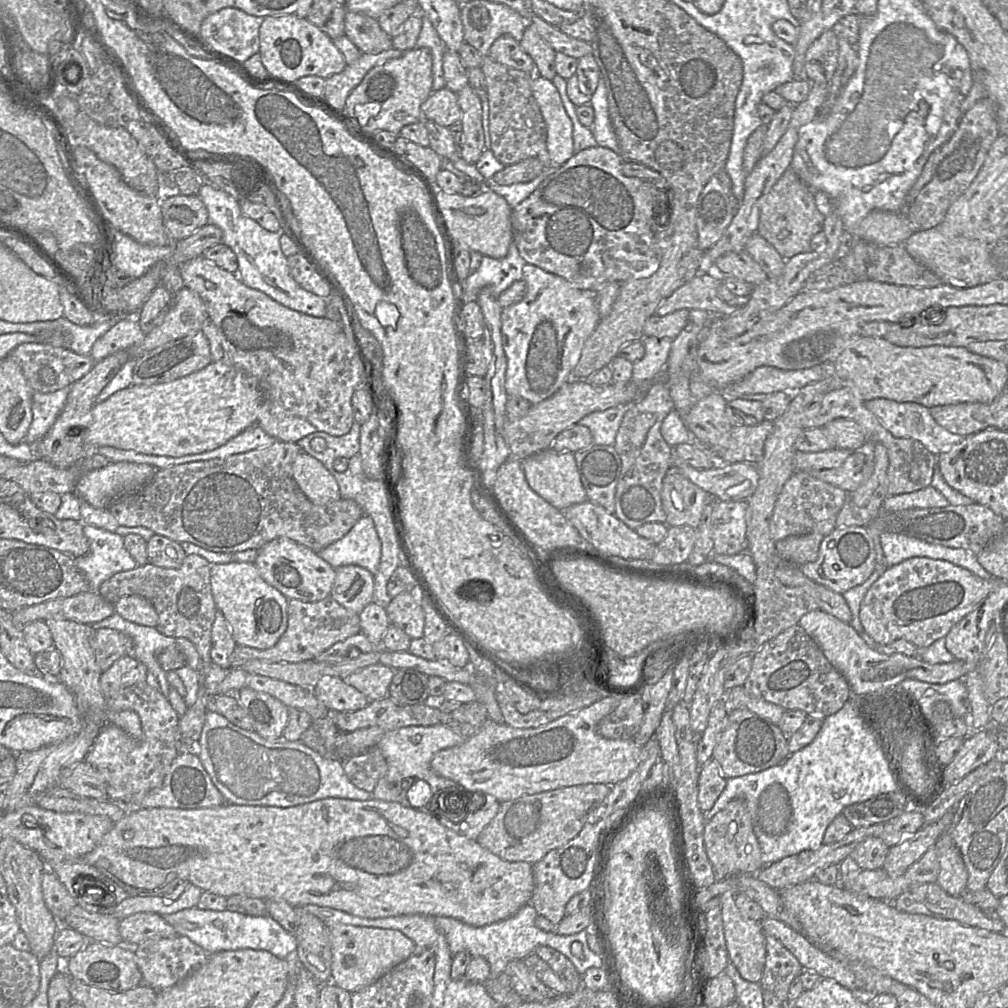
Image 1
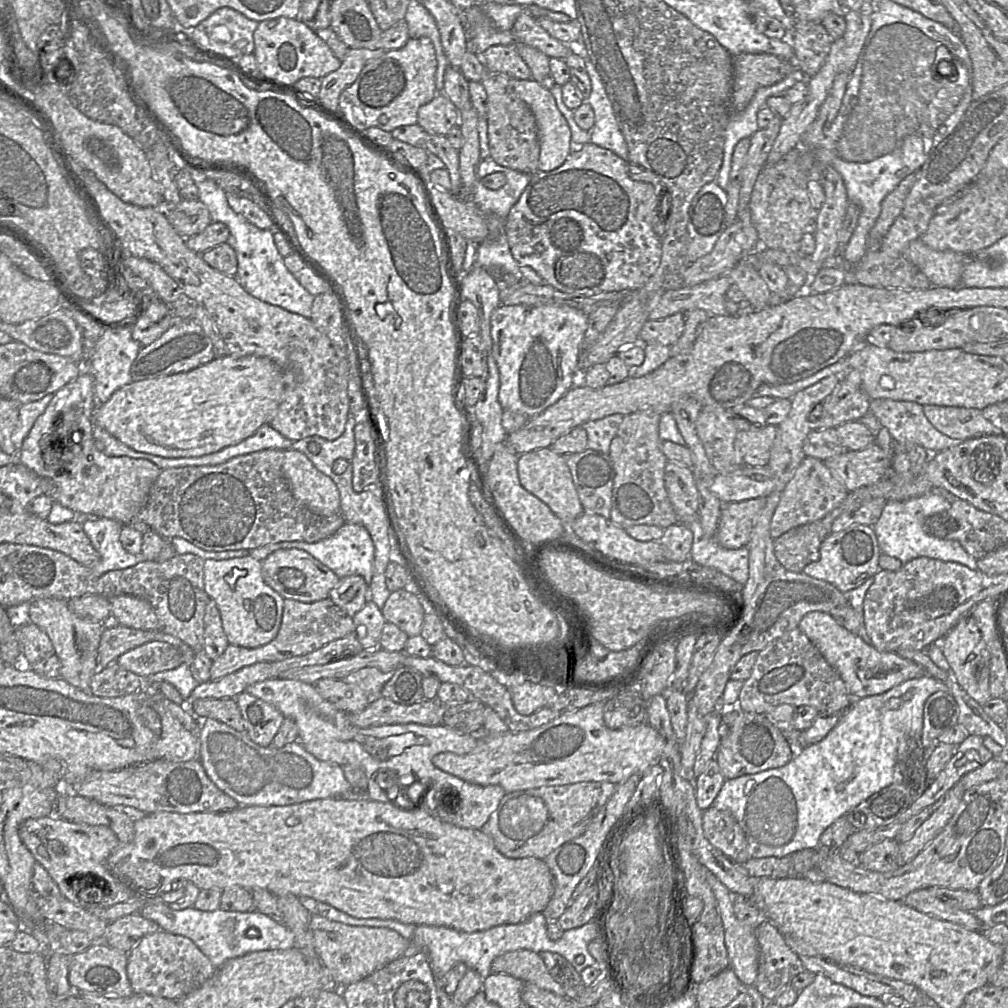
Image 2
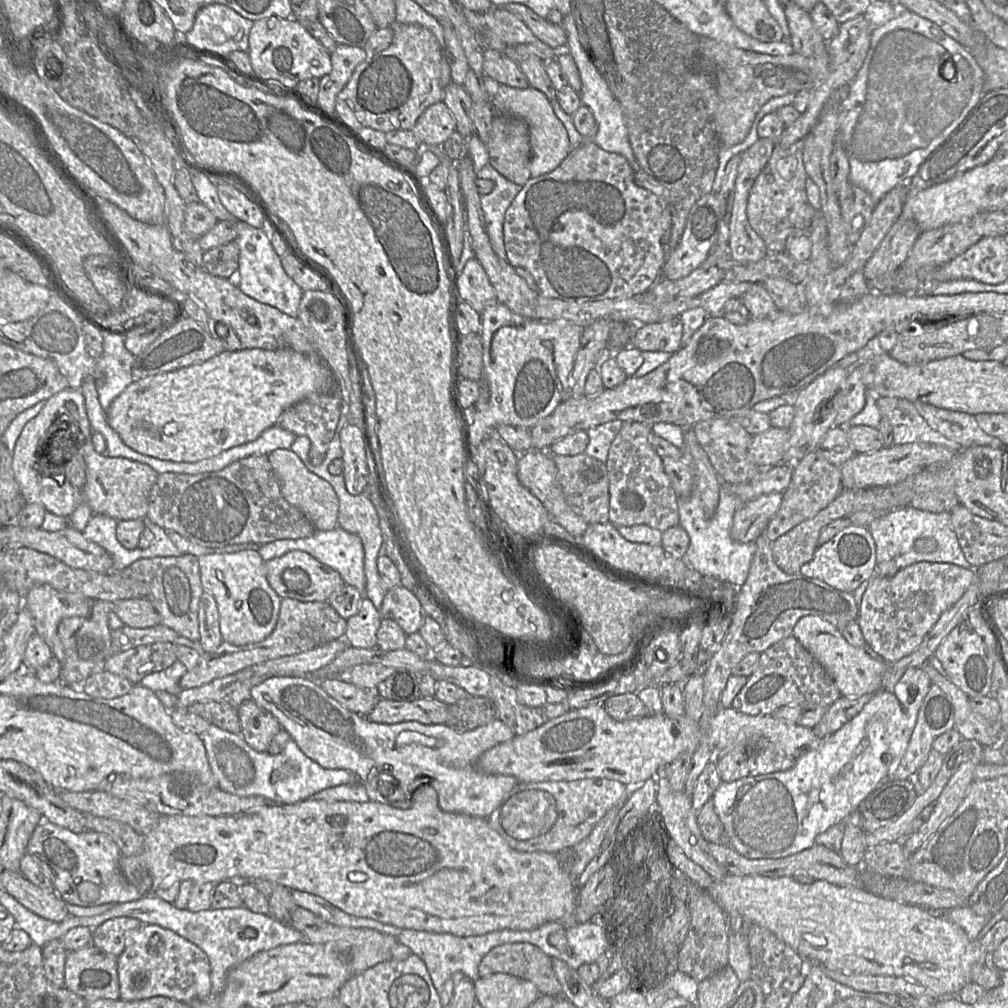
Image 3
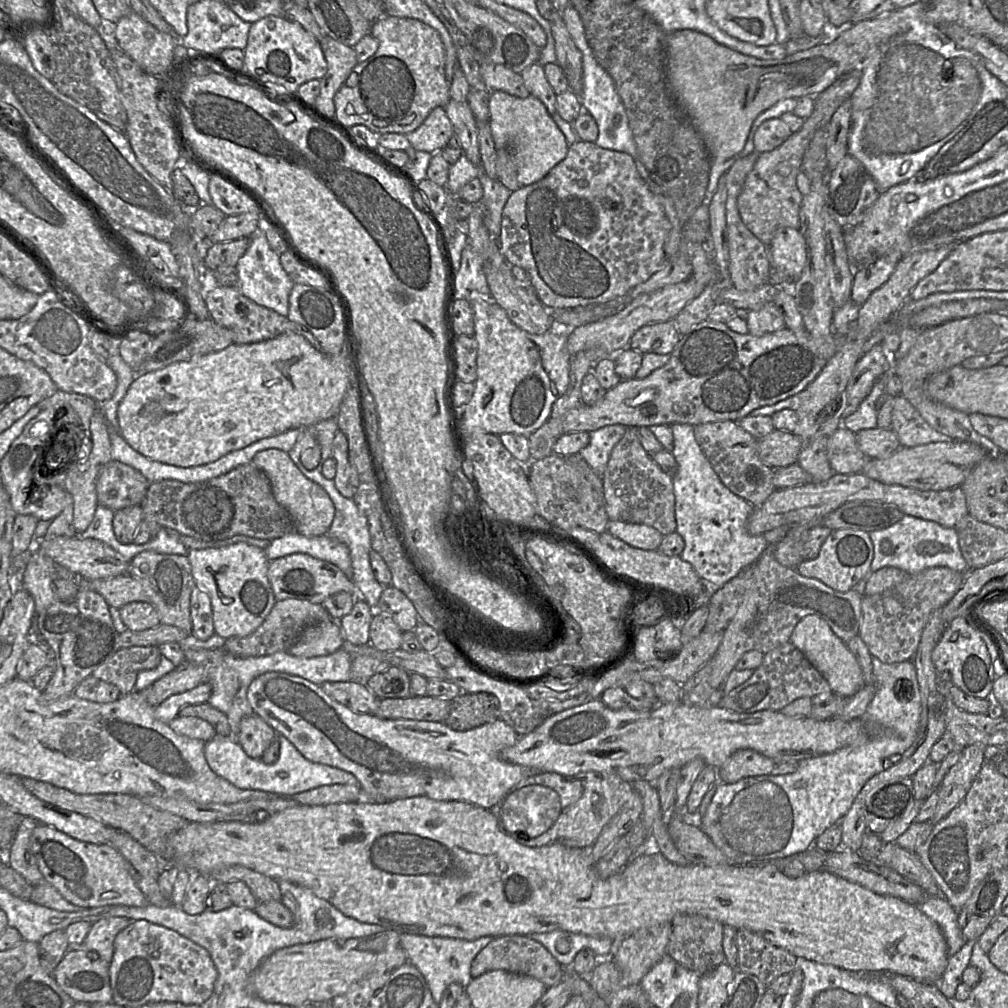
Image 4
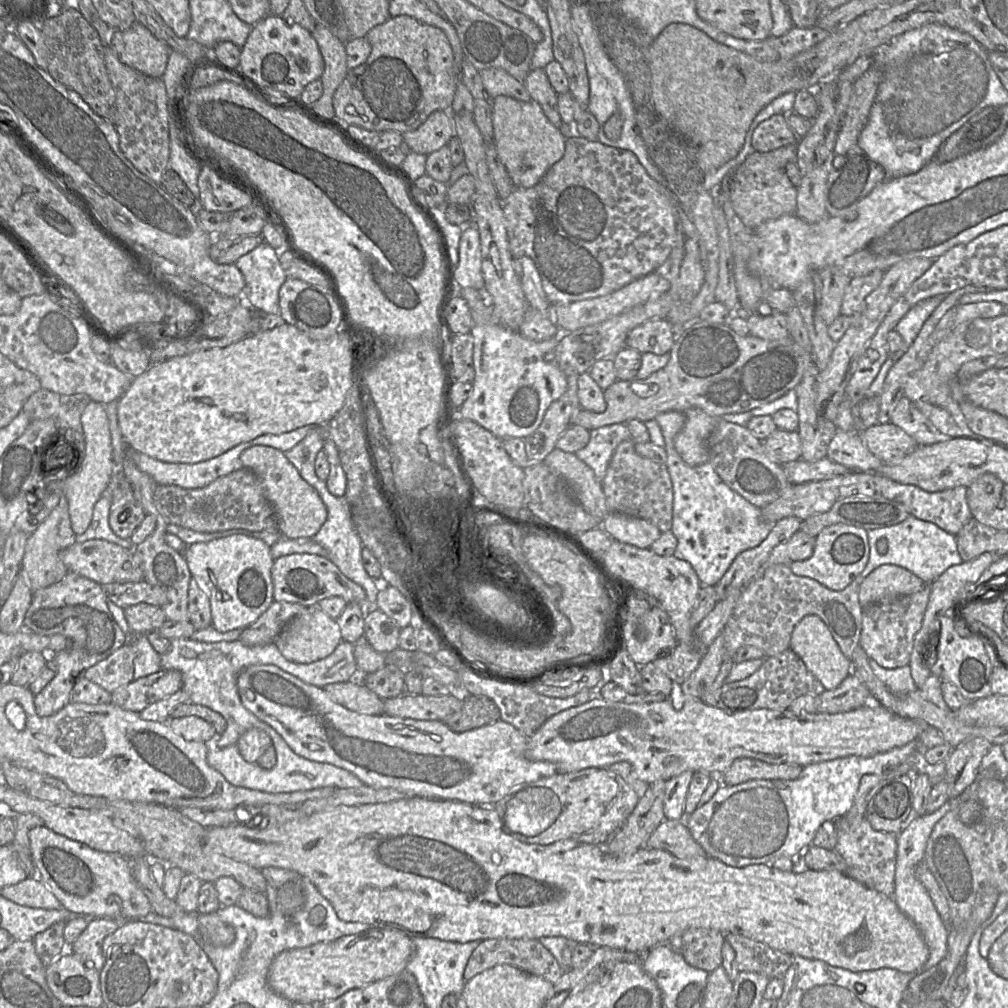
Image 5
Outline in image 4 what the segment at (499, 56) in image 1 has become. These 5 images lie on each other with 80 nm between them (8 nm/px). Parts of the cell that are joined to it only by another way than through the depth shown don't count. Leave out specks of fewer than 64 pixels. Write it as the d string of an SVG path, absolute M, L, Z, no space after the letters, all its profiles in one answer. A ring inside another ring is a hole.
M482 64L481 75L488 91L503 91L519 98L531 95L522 75L504 65Z

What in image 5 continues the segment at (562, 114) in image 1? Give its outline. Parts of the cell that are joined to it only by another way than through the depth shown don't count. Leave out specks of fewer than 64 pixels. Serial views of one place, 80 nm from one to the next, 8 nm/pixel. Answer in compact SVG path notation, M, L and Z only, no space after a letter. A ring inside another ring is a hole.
M508 96L492 99L492 124L497 154L515 188L531 188L564 155L566 138L545 116L534 100L518 101Z

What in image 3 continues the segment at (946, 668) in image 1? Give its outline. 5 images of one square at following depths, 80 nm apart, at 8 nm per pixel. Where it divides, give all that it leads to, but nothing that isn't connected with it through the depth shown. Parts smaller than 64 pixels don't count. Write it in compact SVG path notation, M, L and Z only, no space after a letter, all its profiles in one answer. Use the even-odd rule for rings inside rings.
M815 615L803 616L796 623L792 635L824 667L841 696L859 697L881 690L883 674L888 668L888 663L874 659L864 648L849 644L841 631L830 622Z

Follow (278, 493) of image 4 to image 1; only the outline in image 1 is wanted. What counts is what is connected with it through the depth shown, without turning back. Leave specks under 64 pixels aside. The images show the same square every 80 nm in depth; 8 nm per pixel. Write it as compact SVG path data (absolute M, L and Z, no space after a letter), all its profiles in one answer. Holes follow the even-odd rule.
M300 451L292 464L295 482L314 504L325 505L341 498L334 476L316 458Z

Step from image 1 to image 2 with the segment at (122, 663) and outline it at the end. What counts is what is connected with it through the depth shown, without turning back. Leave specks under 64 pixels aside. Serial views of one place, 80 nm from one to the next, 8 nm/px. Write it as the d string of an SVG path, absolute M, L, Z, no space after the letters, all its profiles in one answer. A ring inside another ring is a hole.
M116 662L98 669L91 679L90 693L98 697L121 697L143 688L144 680Z

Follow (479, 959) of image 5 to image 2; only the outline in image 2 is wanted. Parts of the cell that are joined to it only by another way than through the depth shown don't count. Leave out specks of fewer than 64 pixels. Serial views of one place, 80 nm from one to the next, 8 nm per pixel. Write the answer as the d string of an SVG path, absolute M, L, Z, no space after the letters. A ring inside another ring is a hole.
M520 949L497 956L492 961L491 972L505 973L565 996L563 987L553 978L541 955L531 950Z

